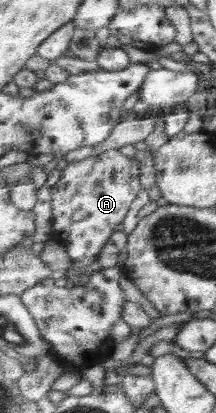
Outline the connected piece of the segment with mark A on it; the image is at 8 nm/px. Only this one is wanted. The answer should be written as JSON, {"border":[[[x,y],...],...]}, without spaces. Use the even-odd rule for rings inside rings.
{"border":[[[113,149],[99,156],[93,156],[81,162],[71,162],[62,171],[60,181],[53,189],[54,198],[54,238],[66,245],[69,254],[74,260],[74,270],[67,273],[70,285],[83,281],[92,270],[98,266],[99,254],[105,250],[105,246],[111,241],[117,226],[125,222],[133,202],[137,200],[139,192],[143,190],[141,178],[139,178],[139,162],[121,153],[120,149]]]}

